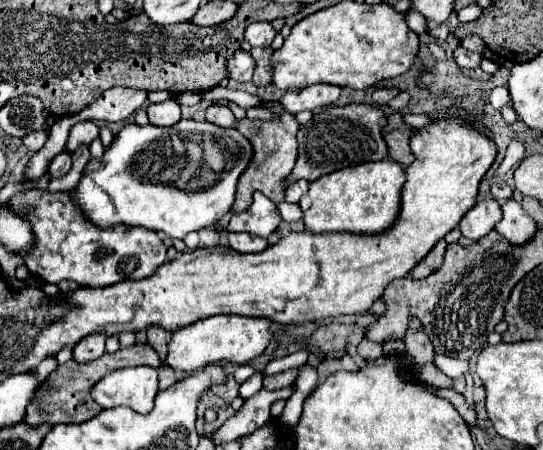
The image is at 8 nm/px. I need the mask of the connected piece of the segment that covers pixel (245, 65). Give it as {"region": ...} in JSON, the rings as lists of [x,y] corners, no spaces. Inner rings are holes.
{"region":[[[236,51],[236,55],[232,55],[232,59],[228,59],[226,63],[226,73],[228,79],[234,79],[238,83],[246,83],[252,79],[252,71],[254,71],[254,59],[248,51]]]}

